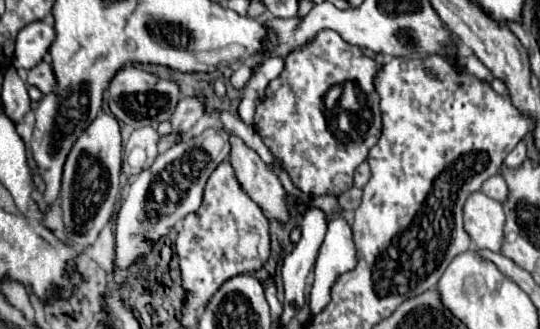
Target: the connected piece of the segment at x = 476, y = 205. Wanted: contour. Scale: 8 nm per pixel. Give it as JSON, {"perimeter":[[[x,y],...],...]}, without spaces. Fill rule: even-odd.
{"perimeter":[[[477,191],[467,199],[463,213],[465,213],[465,229],[471,241],[479,249],[489,249],[499,253],[505,239],[503,205],[485,197],[485,193]]]}

